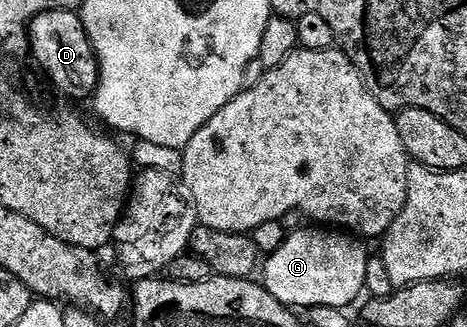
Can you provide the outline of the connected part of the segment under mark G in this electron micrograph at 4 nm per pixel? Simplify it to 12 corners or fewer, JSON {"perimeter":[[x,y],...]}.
{"perimeter":[[333,229],[292,230],[262,284],[290,309],[347,309],[369,253]]}

